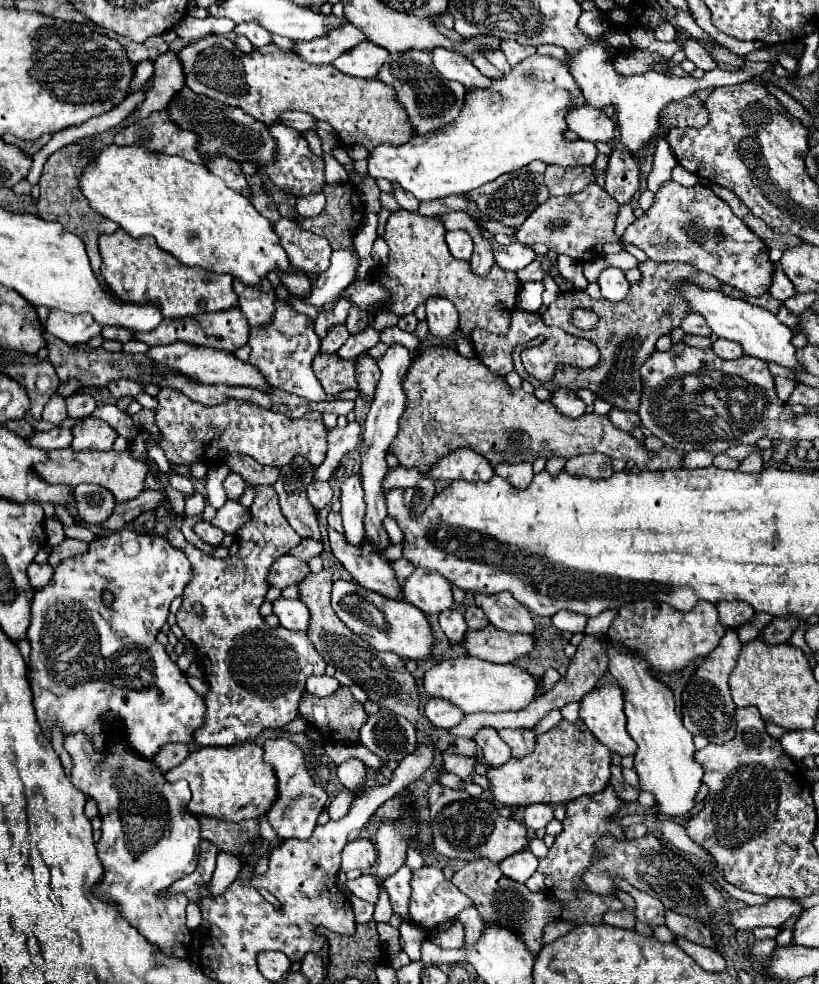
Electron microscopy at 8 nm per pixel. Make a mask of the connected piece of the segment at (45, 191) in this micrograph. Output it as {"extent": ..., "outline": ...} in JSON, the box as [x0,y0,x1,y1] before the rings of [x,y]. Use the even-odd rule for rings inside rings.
{"extent":[37,130,119,290],"outline":[[[107,130],[103,134],[99,134],[97,138],[91,138],[87,140],[85,144],[67,144],[63,146],[61,150],[53,152],[47,162],[45,162],[45,168],[43,168],[43,174],[41,174],[41,180],[39,180],[39,188],[41,188],[41,196],[39,196],[39,202],[37,202],[37,210],[39,210],[39,216],[43,216],[45,220],[59,220],[63,224],[63,228],[75,236],[79,236],[87,248],[87,254],[89,254],[89,262],[91,262],[91,268],[99,280],[99,284],[103,286],[103,290],[109,290],[107,282],[103,282],[101,274],[99,274],[99,266],[101,266],[101,256],[99,256],[99,248],[97,248],[97,240],[101,234],[113,234],[119,226],[117,222],[101,216],[99,212],[95,212],[87,198],[83,196],[83,192],[79,190],[79,178],[83,174],[83,170],[95,162],[95,156],[113,142],[113,136],[115,136],[115,130]]]}

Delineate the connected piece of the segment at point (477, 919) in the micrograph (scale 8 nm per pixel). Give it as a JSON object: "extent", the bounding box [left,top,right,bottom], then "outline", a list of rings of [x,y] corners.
{"extent":[459,906,483,948],"outline":[[[469,906],[467,910],[463,910],[459,914],[459,918],[463,918],[463,924],[467,926],[467,938],[465,938],[467,946],[465,948],[471,948],[473,942],[479,940],[479,934],[483,930],[483,918],[479,916],[479,912],[477,912],[475,906]]]}

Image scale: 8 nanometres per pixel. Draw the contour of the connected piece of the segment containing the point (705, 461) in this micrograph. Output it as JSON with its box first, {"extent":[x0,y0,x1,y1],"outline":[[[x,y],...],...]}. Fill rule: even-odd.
{"extent":[683,450,713,468],"outline":[[[695,450],[683,456],[685,460],[685,468],[707,468],[713,464],[713,454],[707,454],[705,450]]]}

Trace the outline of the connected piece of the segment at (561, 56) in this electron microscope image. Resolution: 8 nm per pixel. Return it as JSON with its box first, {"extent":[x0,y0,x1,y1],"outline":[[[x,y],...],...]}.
{"extent":[537,46,569,62],"outline":[[[539,46],[537,47],[537,53],[540,55],[553,56],[557,60],[563,60],[563,62],[569,62],[569,52],[561,46]]]}

